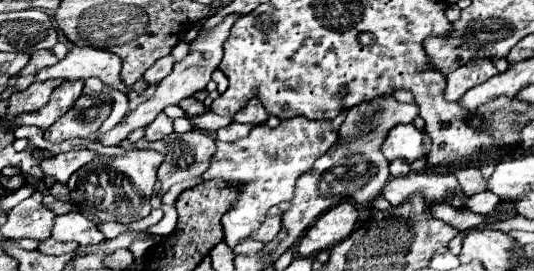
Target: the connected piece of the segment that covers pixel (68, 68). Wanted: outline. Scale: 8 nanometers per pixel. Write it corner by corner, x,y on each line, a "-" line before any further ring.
71,47
63,61
37,73
37,81
57,79
57,77
71,79
71,81
75,81
75,79
85,81
89,77
97,77
109,89
121,91
125,95
129,95
129,93
141,95
149,87
149,83
145,79
139,79
133,85
125,85
121,81
121,57
111,51
93,49
93,47

